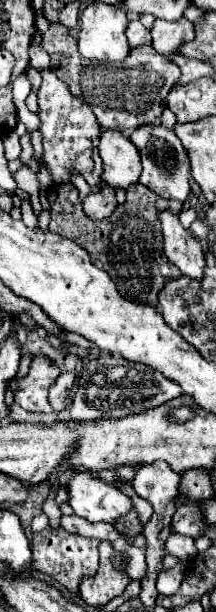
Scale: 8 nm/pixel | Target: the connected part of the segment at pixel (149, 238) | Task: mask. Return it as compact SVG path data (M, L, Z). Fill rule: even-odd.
M72 184L50 186L48 198L52 204L50 208L52 220L50 220L48 230L68 240L74 240L78 246L86 248L92 264L110 274L118 292L126 300L136 302L136 304L156 306L158 294L162 292L164 284L180 276L180 272L176 274L174 264L170 264L170 260L164 260L164 244L162 244L162 228L158 222L158 212L160 210L180 212L182 202L164 200L162 204L158 194L150 192L142 184L132 184L128 188L126 202L120 204L108 220L90 220L84 216L82 208L78 206L80 204L78 190Z

